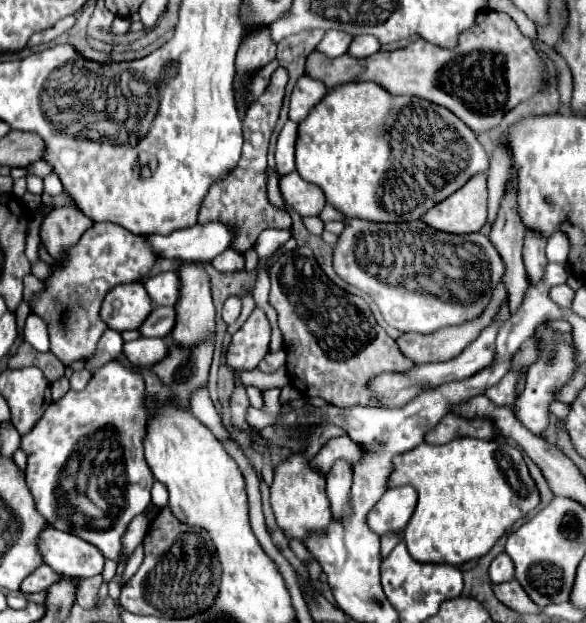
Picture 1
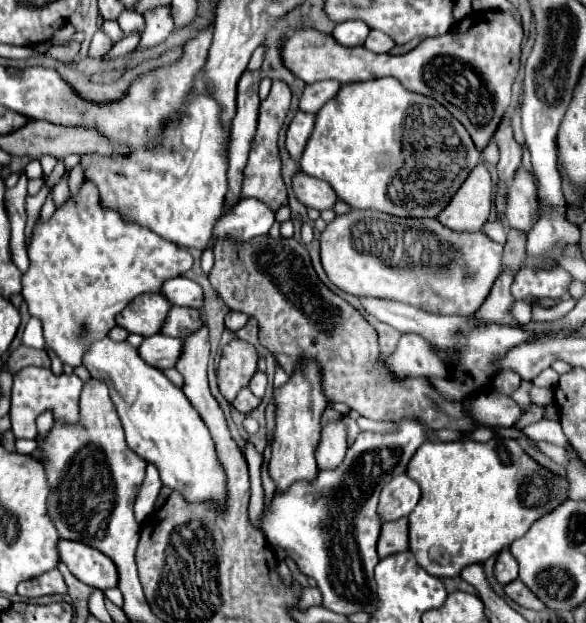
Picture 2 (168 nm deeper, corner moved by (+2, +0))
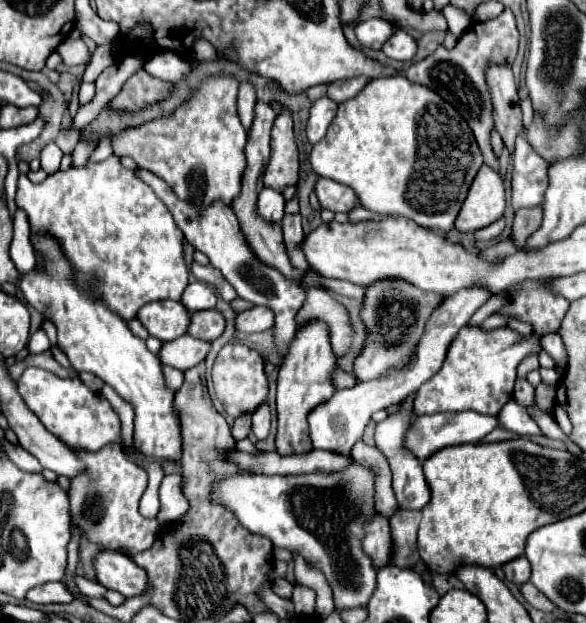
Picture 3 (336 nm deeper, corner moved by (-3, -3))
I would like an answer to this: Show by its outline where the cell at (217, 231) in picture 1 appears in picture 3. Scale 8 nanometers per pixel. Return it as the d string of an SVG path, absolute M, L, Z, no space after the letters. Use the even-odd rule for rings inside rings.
M264 188L258 196L258 214L264 220L272 220L272 222L280 222L284 216L284 196L282 192L274 190L274 188Z

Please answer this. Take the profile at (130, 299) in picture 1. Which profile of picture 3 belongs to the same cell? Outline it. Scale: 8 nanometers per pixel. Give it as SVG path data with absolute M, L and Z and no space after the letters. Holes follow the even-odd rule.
M174 300L150 302L138 312L138 320L146 326L150 336L162 342L184 336L190 326L190 316L192 314L184 308L184 304Z

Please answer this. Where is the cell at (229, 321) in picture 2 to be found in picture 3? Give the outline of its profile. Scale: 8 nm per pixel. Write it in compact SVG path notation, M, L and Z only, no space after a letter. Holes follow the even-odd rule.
M252 306L250 310L244 310L236 318L236 330L238 332L264 332L274 326L274 312L266 306Z

